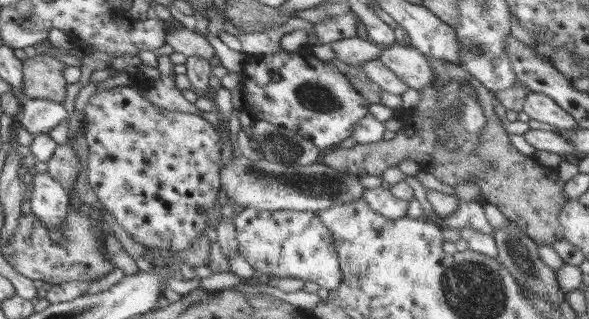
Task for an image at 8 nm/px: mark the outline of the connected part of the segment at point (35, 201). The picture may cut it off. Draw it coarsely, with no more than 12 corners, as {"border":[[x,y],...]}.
{"border":[[48,172],[29,186],[31,215],[60,231],[69,195]]}

